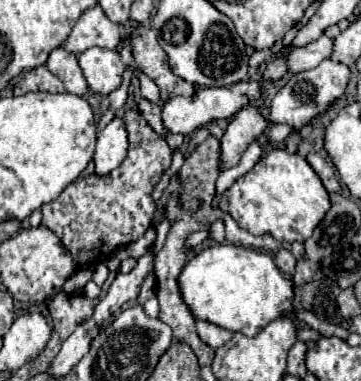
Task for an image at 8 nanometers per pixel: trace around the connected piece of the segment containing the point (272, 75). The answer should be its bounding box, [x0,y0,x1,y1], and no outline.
[263,56,287,82]

